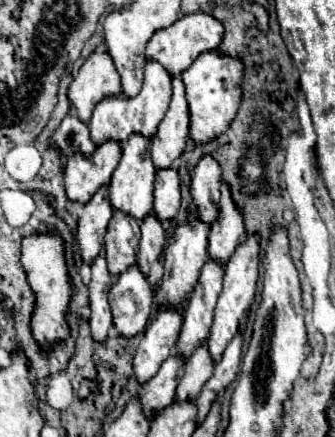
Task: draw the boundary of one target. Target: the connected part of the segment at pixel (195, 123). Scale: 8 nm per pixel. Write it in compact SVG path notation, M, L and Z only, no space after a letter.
M216 49L198 55L198 59L186 71L182 71L186 99L190 105L190 139L194 143L206 143L228 129L230 121L234 119L240 107L242 79L244 79L242 57L232 57Z

